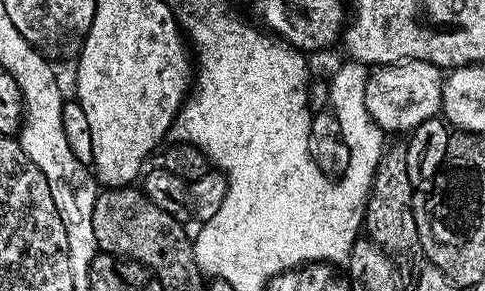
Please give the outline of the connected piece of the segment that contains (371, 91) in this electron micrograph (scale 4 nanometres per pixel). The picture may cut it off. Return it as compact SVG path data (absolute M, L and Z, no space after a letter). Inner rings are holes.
M408 58L405 62L379 66L369 71L364 104L368 116L385 132L415 130L424 120L439 117L444 105L444 74L431 62Z

